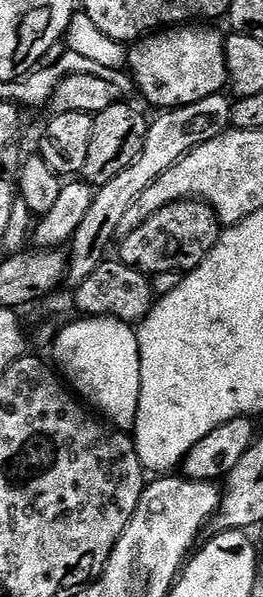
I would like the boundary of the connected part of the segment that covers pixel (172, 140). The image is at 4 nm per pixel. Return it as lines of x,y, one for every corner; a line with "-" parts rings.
224,94
212,95
203,97
203,101
195,101
186,107
162,110
158,114
161,116
157,120
154,118
149,124
147,141
143,141
143,149
139,153
139,157
135,157
135,161
131,165
127,165
127,169
123,169
123,173
111,177
111,181
107,181
107,185
96,188
91,201
91,209
87,213
87,217
83,217
79,229
75,229
73,238
67,247
69,256
67,283
70,288
75,289
80,283
87,281
87,277
91,277
91,273
95,273
95,269
99,269
99,265
106,262
105,250
112,245
113,239
115,243
118,238
117,230
123,213
127,213
131,201
135,201
135,197
139,197
139,193
143,193
143,189
147,189
147,185
151,185
151,181
155,181
155,177
159,177
164,171
171,169
171,165
175,165
184,155
191,153
191,149
211,141
211,137
219,137
225,131
230,130
230,100
225,98

